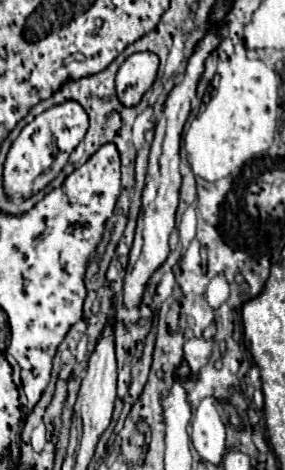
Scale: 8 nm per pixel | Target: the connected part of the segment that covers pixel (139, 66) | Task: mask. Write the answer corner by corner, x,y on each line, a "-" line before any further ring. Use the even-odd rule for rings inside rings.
150,51
130,55
116,73
116,93
118,99
126,105
138,105
142,95
150,89
156,79
158,57

